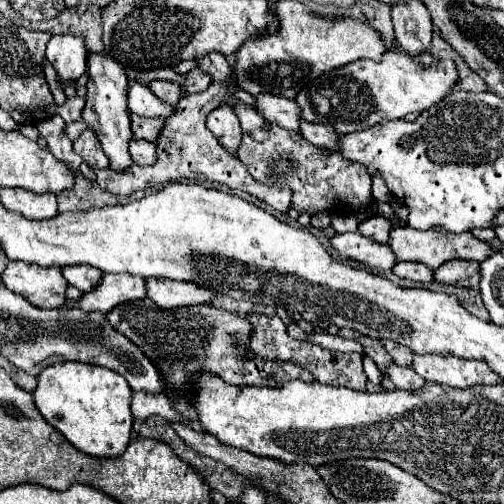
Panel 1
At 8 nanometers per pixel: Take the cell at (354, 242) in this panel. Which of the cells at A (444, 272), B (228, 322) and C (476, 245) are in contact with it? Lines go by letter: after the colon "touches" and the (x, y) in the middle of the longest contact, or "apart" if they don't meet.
A: apart
B: apart
C: touches (393, 251)

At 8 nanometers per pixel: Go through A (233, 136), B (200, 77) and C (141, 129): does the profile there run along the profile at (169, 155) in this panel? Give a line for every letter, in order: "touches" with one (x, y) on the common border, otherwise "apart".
A: touches (213, 133)
B: touches (200, 91)
C: touches (161, 130)

